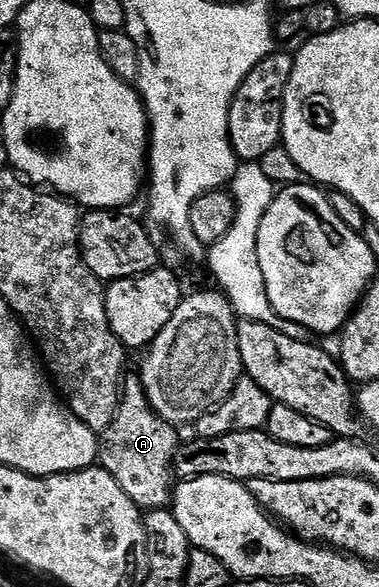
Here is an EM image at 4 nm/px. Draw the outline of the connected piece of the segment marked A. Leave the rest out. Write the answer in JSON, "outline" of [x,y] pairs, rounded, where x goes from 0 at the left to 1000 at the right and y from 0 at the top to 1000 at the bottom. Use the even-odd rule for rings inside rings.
{"outline":[[[335,642],[322,654],[322,670],[311,687],[311,700],[301,705],[296,722],[266,734],[259,755],[256,792],[332,843],[364,860],[364,867],[435,869],[454,855],[454,830],[464,821],[456,802],[459,777],[475,758],[472,727],[451,719],[435,719],[406,704],[396,685],[385,680],[385,663],[372,642]]]}

